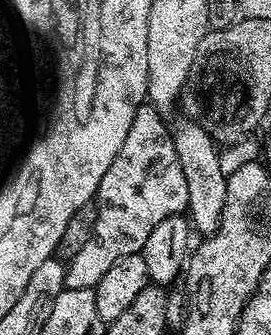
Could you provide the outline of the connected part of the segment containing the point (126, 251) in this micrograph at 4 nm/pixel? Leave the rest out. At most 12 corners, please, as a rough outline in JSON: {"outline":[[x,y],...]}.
{"outline":[[104,170],[66,287],[95,288],[188,209],[188,182],[130,190]]}

